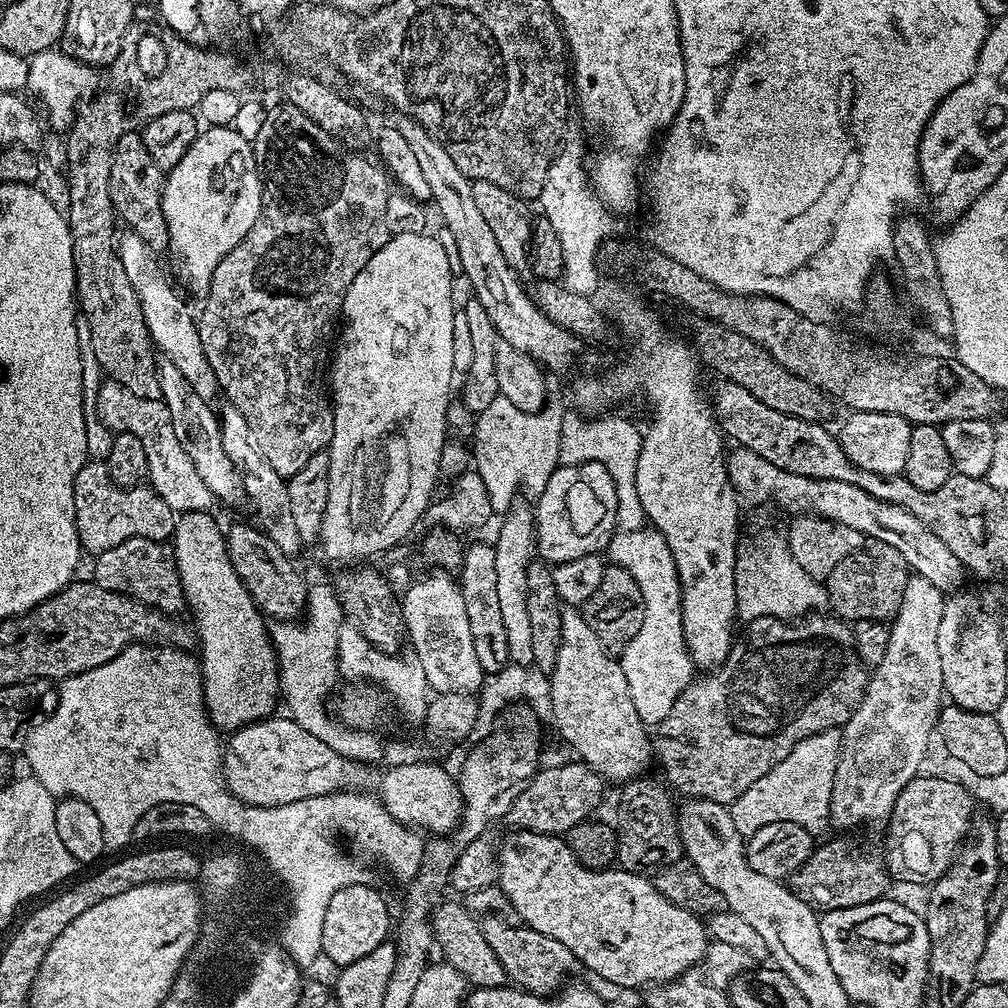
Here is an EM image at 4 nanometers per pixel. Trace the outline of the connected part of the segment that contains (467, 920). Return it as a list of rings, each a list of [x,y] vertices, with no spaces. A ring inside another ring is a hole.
[[[441,899],[432,910],[432,939],[435,947],[440,948],[443,963],[454,966],[458,974],[472,988],[503,988],[509,983],[502,962],[486,943],[486,936],[480,930],[480,920],[473,916],[459,899]]]

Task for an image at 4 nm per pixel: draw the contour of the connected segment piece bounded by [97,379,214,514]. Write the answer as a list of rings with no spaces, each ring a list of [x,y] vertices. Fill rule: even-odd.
[[[105,379],[98,390],[97,416],[112,433],[134,434],[134,438],[142,441],[148,463],[147,483],[173,512],[207,512],[213,507],[210,486],[202,482],[194,462],[190,462],[190,454],[182,450],[182,442],[174,435],[174,422],[170,422],[170,410],[163,400],[138,398],[138,394],[130,394],[130,390],[116,380]]]

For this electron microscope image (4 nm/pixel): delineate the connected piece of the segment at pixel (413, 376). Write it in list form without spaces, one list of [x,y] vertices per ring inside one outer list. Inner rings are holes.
[[[424,232],[389,235],[382,250],[375,252],[370,258],[370,262],[366,262],[366,266],[362,266],[358,278],[354,278],[354,282],[350,282],[350,290],[346,290],[342,313],[342,331],[339,333],[338,343],[335,345],[334,355],[330,360],[330,399],[334,414],[334,438],[326,449],[330,458],[330,494],[326,502],[326,514],[320,523],[318,537],[318,545],[320,544],[320,548],[328,560],[364,562],[390,547],[405,543],[409,539],[407,536],[411,534],[412,527],[425,519],[425,512],[434,500],[432,491],[436,488],[436,480],[441,479],[439,456],[446,443],[444,435],[448,432],[448,403],[452,400],[452,376],[454,377],[456,372],[454,366],[454,314],[457,309],[452,305],[453,257],[447,247],[444,249],[434,237],[428,235]]]

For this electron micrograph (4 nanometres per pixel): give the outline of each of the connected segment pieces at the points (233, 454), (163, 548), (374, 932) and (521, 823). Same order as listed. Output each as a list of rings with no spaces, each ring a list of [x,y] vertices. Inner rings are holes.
[[[228,406],[225,409],[225,412],[221,411],[218,416],[222,444],[244,480],[245,497],[249,501],[252,499],[252,508],[256,511],[255,523],[260,531],[270,538],[270,542],[278,545],[278,550],[282,550],[282,554],[293,558],[299,557],[302,541],[298,534],[298,526],[294,523],[294,513],[290,511],[288,481],[278,474],[278,470],[274,470],[274,466],[270,466],[266,454],[262,454],[262,446],[258,446],[254,439],[254,430],[250,430],[246,418],[242,418],[242,414],[238,414],[236,408]]]
[[[126,538],[126,542],[106,550],[91,563],[91,579],[102,586],[102,590],[129,596],[131,600],[137,600],[139,604],[153,608],[155,612],[162,612],[169,618],[175,617],[175,612],[185,611],[186,597],[171,543],[150,538]]]
[[[352,885],[338,890],[326,906],[326,918],[322,918],[322,956],[326,961],[343,966],[358,962],[358,958],[370,954],[386,943],[390,936],[388,904],[375,892],[373,885]]]
[[[583,762],[576,764],[556,764],[553,768],[541,767],[528,781],[527,786],[514,798],[512,811],[507,823],[525,832],[544,832],[547,836],[566,834],[574,825],[589,819],[604,796],[605,781],[598,773]]]

